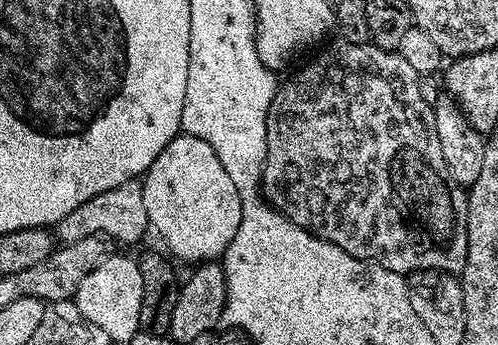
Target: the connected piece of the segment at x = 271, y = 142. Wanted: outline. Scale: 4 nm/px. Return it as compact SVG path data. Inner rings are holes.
M346 40L336 42L325 48L310 64L305 64L289 81L282 83L273 95L273 101L267 114L267 154L265 166L261 170L263 195L277 211L282 212L292 224L306 228L321 240L339 246L356 260L368 260L392 272L408 274L410 272L448 272L460 274L467 262L467 202L466 189L456 184L443 162L443 150L439 147L439 133L435 130L435 114L431 100L425 97L421 89L422 77L403 58L400 51L388 52L368 44L352 44Z

